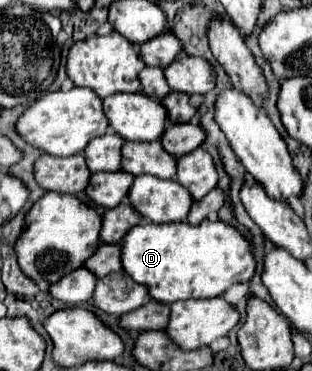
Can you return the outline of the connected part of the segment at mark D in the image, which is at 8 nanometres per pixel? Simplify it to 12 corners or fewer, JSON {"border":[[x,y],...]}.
{"border":[[144,221],[124,271],[162,303],[210,299],[256,271],[230,223]]}

